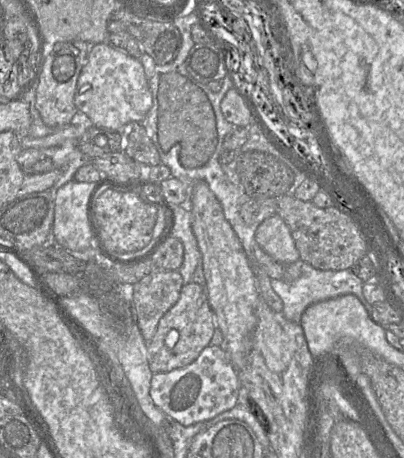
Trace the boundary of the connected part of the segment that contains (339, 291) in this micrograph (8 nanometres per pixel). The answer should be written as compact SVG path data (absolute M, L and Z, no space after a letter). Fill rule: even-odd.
M300 259L284 266L289 273L289 280L271 279L271 287L283 301L282 314L287 320L299 323L308 306L345 294L355 295L371 317L372 304L367 302L362 292L364 282L351 269L320 270Z

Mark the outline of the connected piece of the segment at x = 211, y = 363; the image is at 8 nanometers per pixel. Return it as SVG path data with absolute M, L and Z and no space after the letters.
M209 345L186 367L153 374L150 395L165 415L181 425L190 426L232 409L237 404L239 390L237 370L227 352L220 346Z

